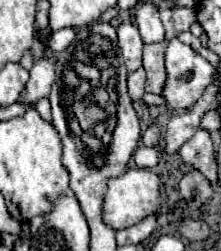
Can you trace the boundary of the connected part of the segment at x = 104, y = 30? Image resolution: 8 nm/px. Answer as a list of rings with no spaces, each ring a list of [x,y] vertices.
[[[94,24],[92,28],[90,28],[90,32],[94,32],[94,34],[100,34],[102,38],[108,38],[110,42],[114,42],[112,46],[116,46],[116,30],[114,30],[114,26],[110,26],[110,24]]]

